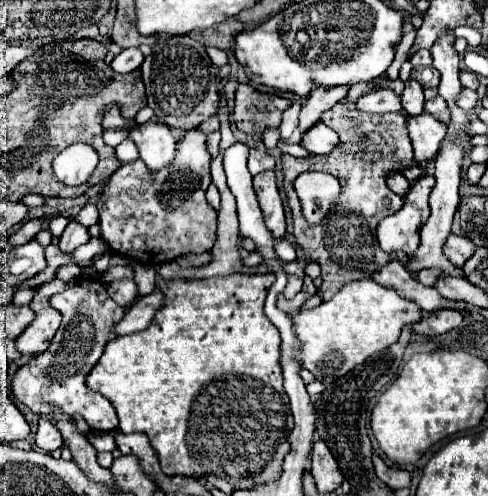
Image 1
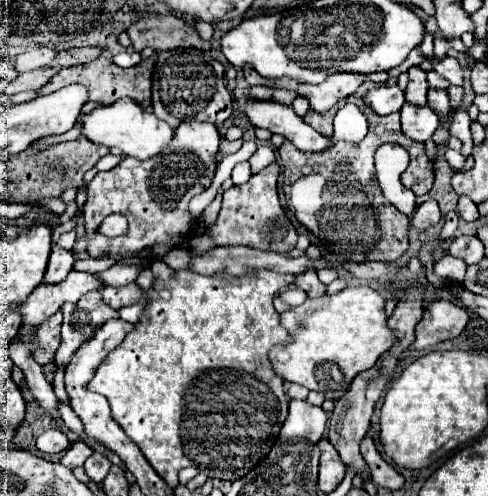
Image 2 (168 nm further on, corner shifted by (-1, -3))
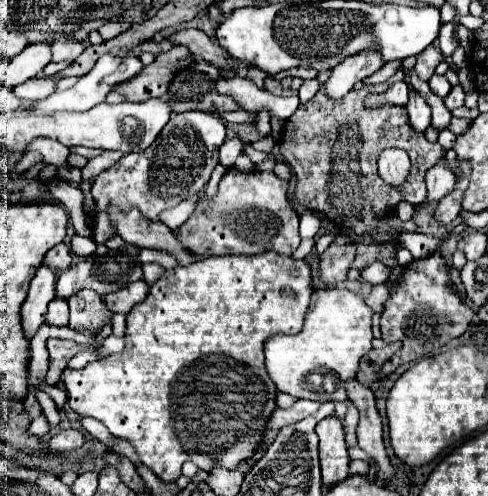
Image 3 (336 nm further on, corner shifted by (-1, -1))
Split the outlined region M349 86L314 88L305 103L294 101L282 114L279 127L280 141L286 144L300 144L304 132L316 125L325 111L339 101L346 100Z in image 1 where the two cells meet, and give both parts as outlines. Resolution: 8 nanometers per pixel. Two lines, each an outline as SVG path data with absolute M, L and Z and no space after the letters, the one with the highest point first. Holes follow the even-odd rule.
M349 86L314 88L312 94L302 103L298 118L298 129L304 134L316 125L325 111L333 108L339 101L346 100Z
M294 101L282 114L282 120L279 127L280 141L286 144L300 144L303 134L298 129L299 112L302 107L302 101Z

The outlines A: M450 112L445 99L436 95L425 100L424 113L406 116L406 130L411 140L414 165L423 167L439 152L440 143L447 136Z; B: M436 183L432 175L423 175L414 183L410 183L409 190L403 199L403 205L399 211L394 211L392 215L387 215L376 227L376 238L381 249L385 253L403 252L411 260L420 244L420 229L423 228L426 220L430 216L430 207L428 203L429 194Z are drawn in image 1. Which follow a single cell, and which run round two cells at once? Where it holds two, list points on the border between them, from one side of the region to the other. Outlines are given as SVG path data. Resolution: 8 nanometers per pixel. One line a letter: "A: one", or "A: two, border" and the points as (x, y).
A: two, border (424, 112), (429, 112), (446, 124)
B: one

